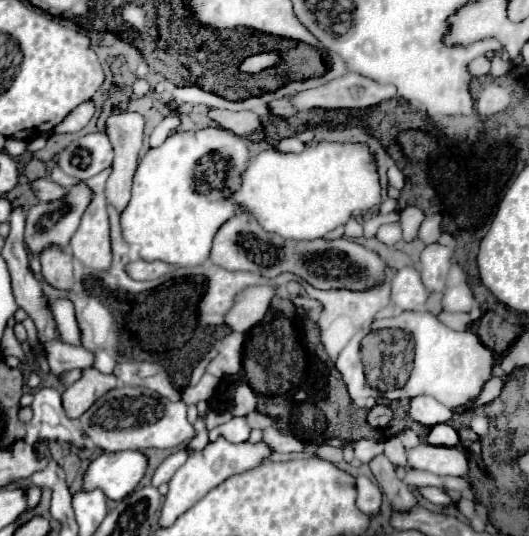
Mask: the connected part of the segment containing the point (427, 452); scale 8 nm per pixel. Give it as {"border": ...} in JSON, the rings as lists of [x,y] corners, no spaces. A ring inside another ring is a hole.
{"border":[[[419,444],[411,450],[407,450],[407,468],[413,470],[425,470],[437,476],[467,476],[467,458],[465,458],[465,450],[461,446],[431,446],[431,444]]]}

